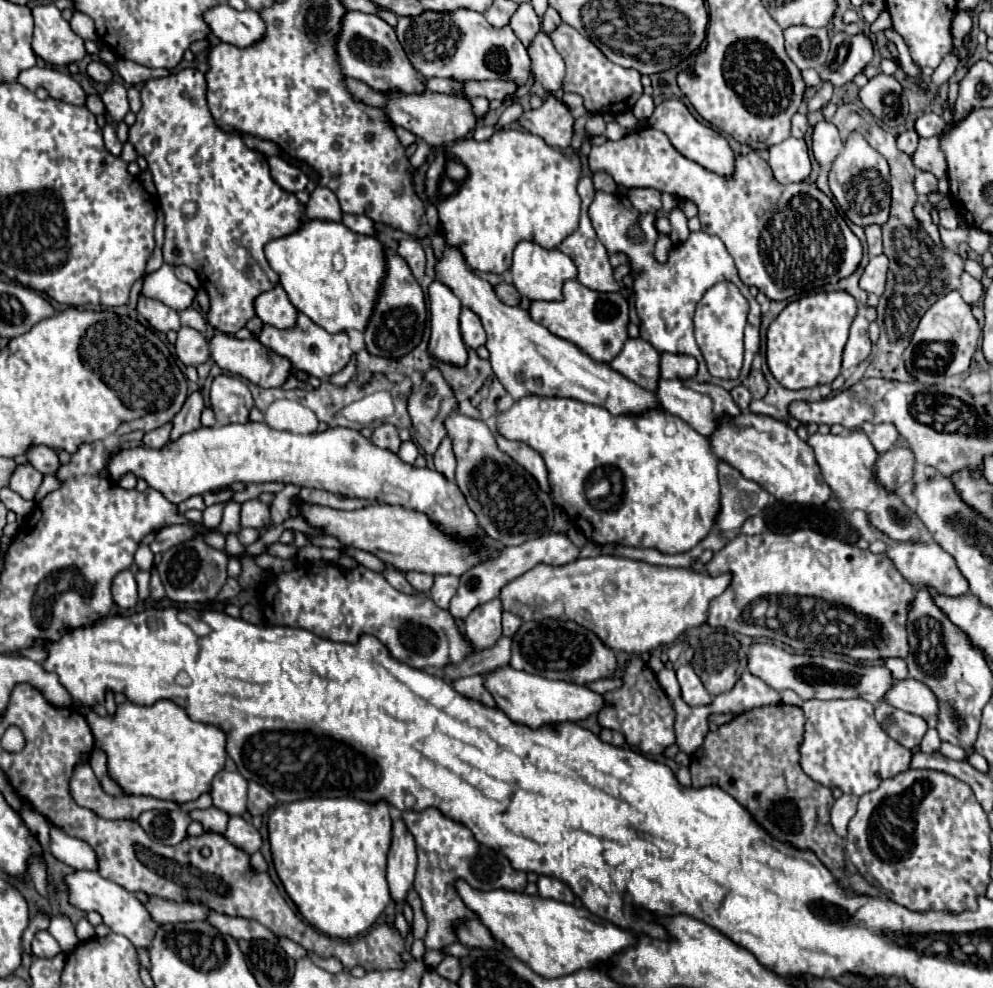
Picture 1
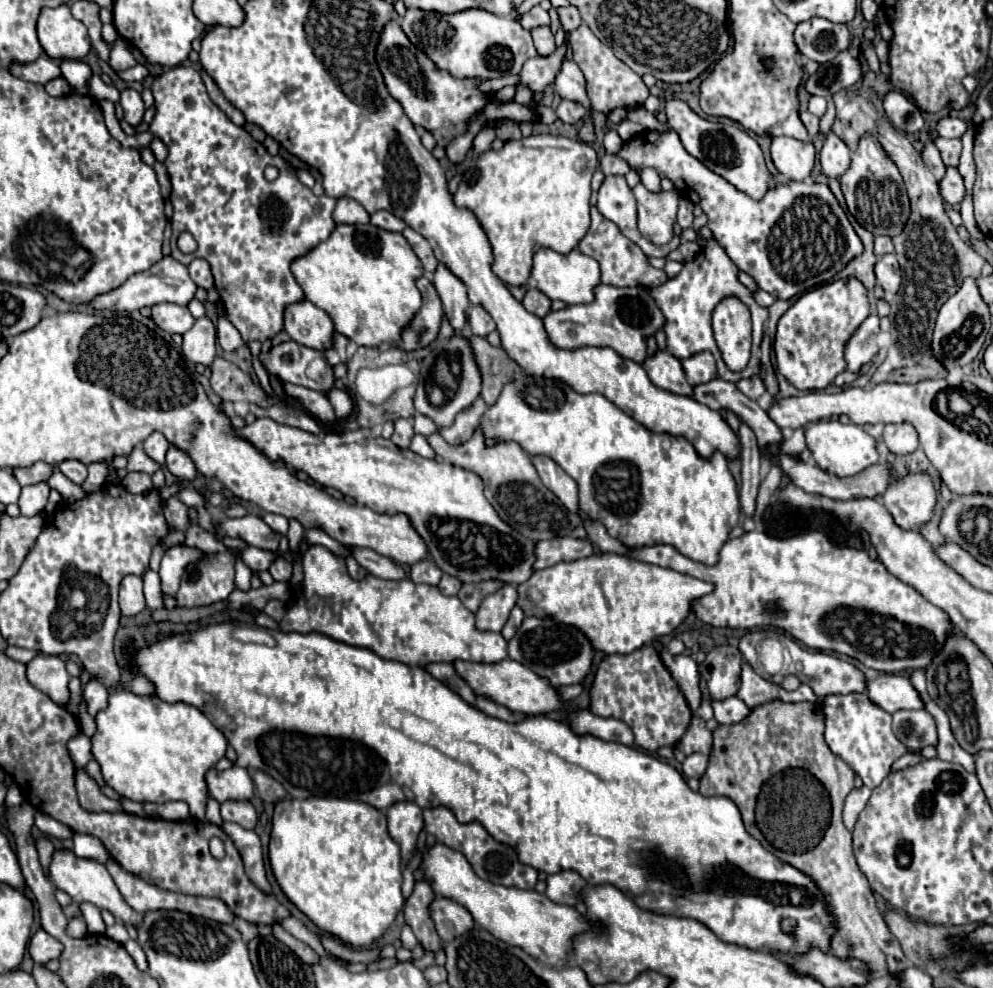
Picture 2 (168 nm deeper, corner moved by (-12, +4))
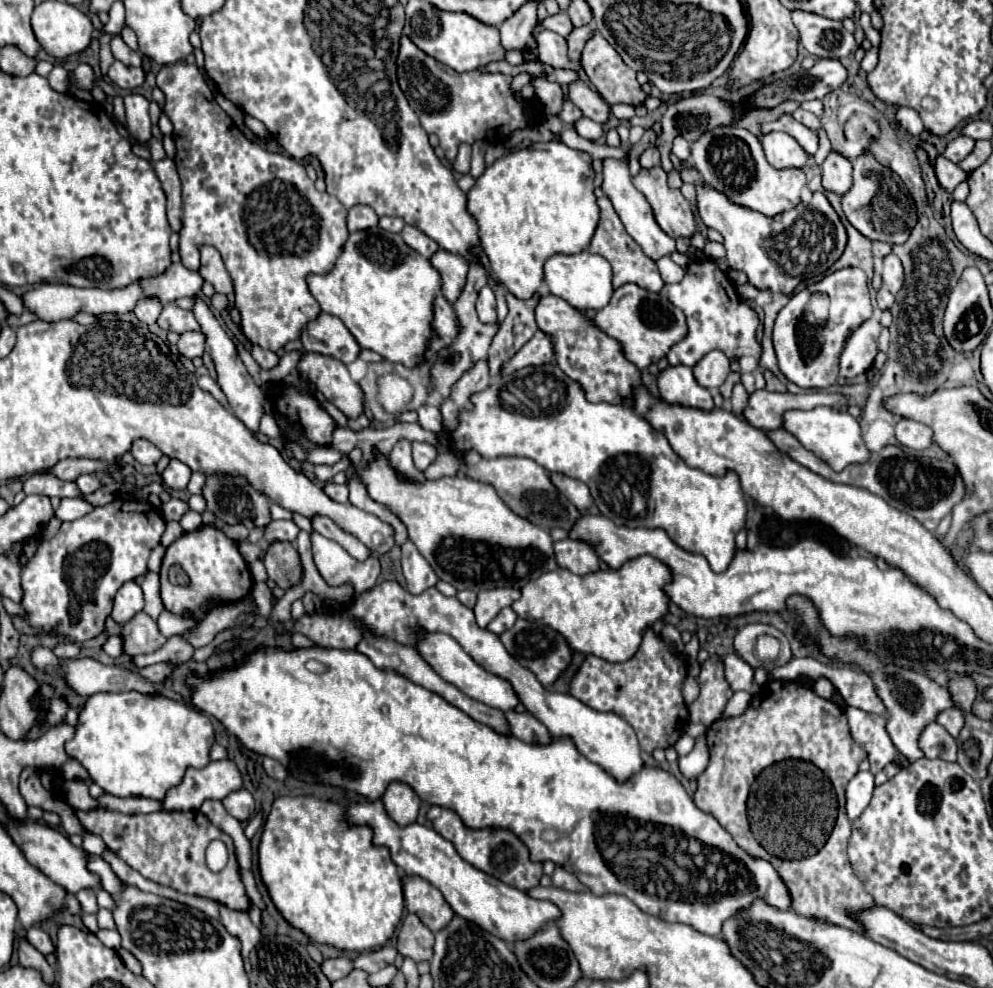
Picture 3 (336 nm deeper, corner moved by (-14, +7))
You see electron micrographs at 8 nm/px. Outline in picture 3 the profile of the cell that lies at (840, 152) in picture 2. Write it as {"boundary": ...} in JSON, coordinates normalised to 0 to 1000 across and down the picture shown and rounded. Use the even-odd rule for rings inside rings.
{"boundary":[[[837,151],[837,155],[827,167],[827,177],[829,177],[829,191],[849,197],[857,189],[857,163]]]}

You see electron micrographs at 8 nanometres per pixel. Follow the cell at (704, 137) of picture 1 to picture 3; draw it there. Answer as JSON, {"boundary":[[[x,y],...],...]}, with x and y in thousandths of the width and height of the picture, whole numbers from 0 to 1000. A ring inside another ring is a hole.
{"boundary":[[[738,127],[720,129],[698,143],[696,165],[702,169],[712,187],[732,195],[736,203],[760,212],[772,220],[780,220],[782,216],[801,210],[805,205],[805,195],[813,185],[809,171],[778,171],[770,161],[764,139]]]}

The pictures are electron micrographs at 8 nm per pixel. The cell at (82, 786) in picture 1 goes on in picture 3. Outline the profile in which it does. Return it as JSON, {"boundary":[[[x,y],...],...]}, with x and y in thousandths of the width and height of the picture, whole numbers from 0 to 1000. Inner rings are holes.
{"boundary":[[[65,790],[63,799],[67,799],[67,813],[74,819],[90,821],[90,819],[100,817],[100,811],[90,805],[90,797],[84,790]]]}

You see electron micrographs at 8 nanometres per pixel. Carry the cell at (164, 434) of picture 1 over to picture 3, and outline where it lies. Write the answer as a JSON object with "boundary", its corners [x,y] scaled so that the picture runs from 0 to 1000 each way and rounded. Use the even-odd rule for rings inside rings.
{"boundary":[[[136,446],[136,450],[132,452],[132,459],[144,471],[156,471],[164,463],[162,454],[156,452],[152,446]]]}

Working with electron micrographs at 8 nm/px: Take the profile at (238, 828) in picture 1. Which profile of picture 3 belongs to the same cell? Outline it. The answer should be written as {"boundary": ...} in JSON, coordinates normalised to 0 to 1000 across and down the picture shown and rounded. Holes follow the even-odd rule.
{"boundary":[[[241,799],[241,801],[231,803],[231,805],[225,809],[225,815],[227,815],[227,819],[231,821],[231,825],[235,825],[235,827],[241,829],[241,831],[253,829],[253,825],[255,825],[255,821],[257,821],[255,805],[253,805],[249,799]]]}

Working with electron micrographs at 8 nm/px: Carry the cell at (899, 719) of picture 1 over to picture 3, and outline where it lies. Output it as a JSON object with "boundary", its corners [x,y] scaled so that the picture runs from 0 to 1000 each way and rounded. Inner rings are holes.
{"boundary":[[[942,730],[930,736],[930,740],[925,744],[925,758],[936,768],[942,768],[942,766],[946,766],[950,770],[962,770],[964,768],[962,748]]]}

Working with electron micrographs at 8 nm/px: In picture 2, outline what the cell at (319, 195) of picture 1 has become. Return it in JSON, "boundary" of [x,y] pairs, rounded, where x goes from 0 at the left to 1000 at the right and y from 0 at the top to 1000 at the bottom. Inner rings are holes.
{"boundary":[[[343,200],[339,202],[335,221],[339,227],[370,227],[372,215],[368,215],[368,211],[364,211],[364,206],[360,206],[358,202]]]}

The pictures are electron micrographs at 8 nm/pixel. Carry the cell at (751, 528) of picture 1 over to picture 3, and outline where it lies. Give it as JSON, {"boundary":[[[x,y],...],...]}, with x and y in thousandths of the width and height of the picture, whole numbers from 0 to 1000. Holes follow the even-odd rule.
{"boundary":[[[742,388],[740,394],[738,394],[738,402],[736,402],[736,414],[738,414],[738,420],[744,422],[744,424],[748,424],[748,426],[750,426],[748,416],[752,412],[752,406],[754,406],[754,398],[748,394],[746,388]]]}

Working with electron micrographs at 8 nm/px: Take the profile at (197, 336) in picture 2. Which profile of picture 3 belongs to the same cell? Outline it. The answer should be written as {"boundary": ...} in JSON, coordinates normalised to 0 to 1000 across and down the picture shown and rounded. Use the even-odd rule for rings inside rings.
{"boundary":[[[188,335],[182,339],[180,347],[180,357],[188,363],[196,363],[196,361],[204,361],[206,357],[206,337],[204,335]]]}

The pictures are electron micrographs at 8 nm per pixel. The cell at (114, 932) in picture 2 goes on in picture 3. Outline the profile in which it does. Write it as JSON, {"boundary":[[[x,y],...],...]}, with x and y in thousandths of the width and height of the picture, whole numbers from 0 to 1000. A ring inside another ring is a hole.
{"boundary":[[[100,940],[96,946],[98,946],[108,959],[112,959],[112,961],[120,961],[120,959],[122,959],[122,946],[120,946],[118,942],[112,942],[112,940]]]}

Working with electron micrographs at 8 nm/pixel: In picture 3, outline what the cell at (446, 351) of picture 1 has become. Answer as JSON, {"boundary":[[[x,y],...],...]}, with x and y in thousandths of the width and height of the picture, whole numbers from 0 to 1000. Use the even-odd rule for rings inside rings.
{"boundary":[[[442,252],[442,256],[438,256],[438,260],[434,260],[434,268],[444,278],[446,301],[454,309],[458,309],[458,305],[462,303],[462,299],[466,295],[466,288],[470,284],[470,274],[472,274],[470,264],[462,258],[456,258],[456,256],[450,256],[450,254]]]}

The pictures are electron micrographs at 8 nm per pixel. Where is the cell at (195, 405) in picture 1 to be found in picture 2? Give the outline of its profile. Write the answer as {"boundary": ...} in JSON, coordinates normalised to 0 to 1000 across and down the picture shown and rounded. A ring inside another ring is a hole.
{"boundary":[[[176,451],[170,453],[166,472],[168,472],[168,476],[170,476],[176,484],[180,484],[180,486],[194,488],[194,486],[198,484],[198,476],[196,476],[192,464],[190,464],[184,455],[180,455],[180,453],[176,453]]]}

